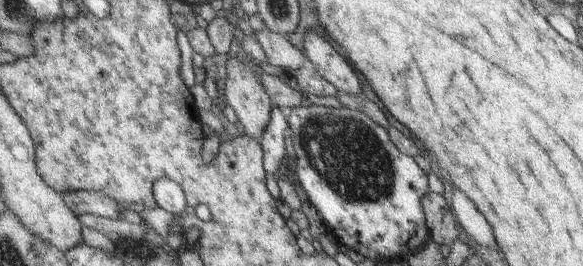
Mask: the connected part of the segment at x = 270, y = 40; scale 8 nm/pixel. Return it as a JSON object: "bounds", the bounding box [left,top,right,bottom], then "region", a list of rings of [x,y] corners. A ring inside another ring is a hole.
{"bounds":[252,27,302,75],"region":[[[267,27],[264,30],[253,30],[252,35],[261,44],[270,65],[281,68],[288,75],[301,66],[302,50],[296,50],[285,35],[276,34]]]}

